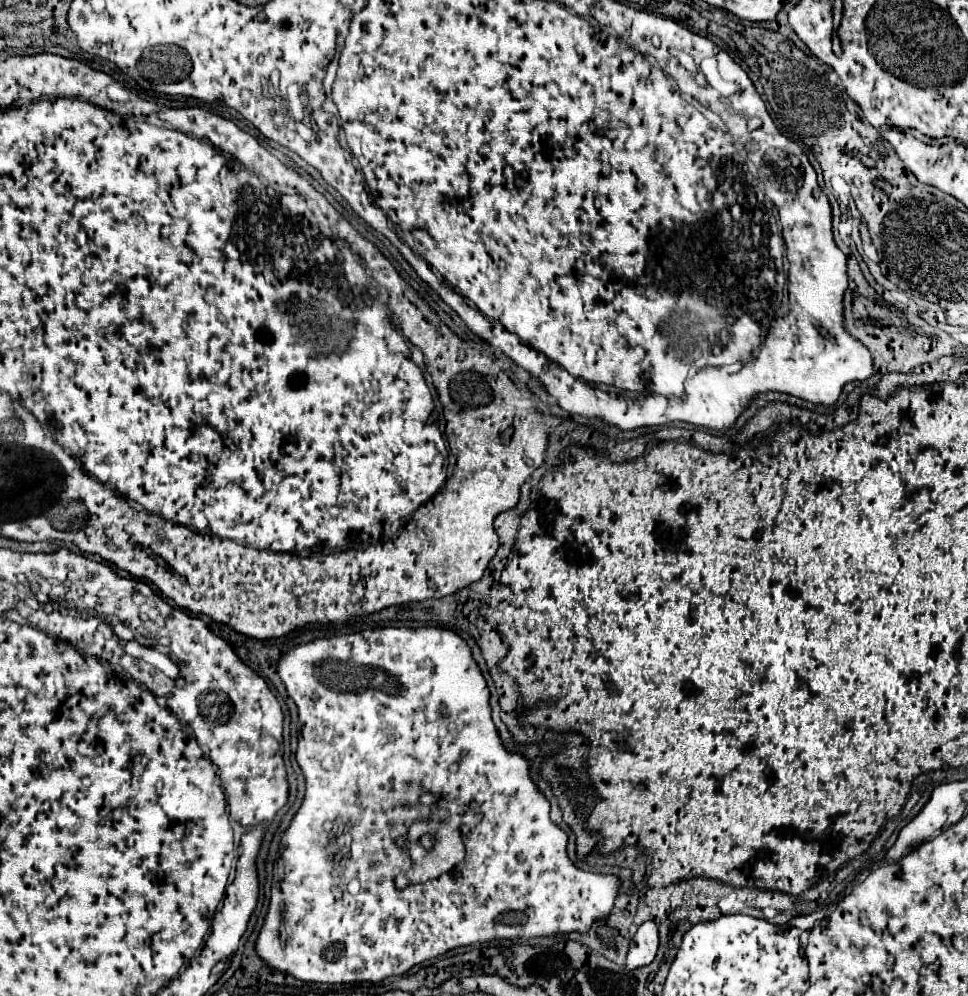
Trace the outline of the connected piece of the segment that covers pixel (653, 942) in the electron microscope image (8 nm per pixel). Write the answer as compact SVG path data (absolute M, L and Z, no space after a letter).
M644 922L636 936L632 938L628 956L626 956L626 968L634 970L640 966L648 966L658 950L658 926L654 922Z

